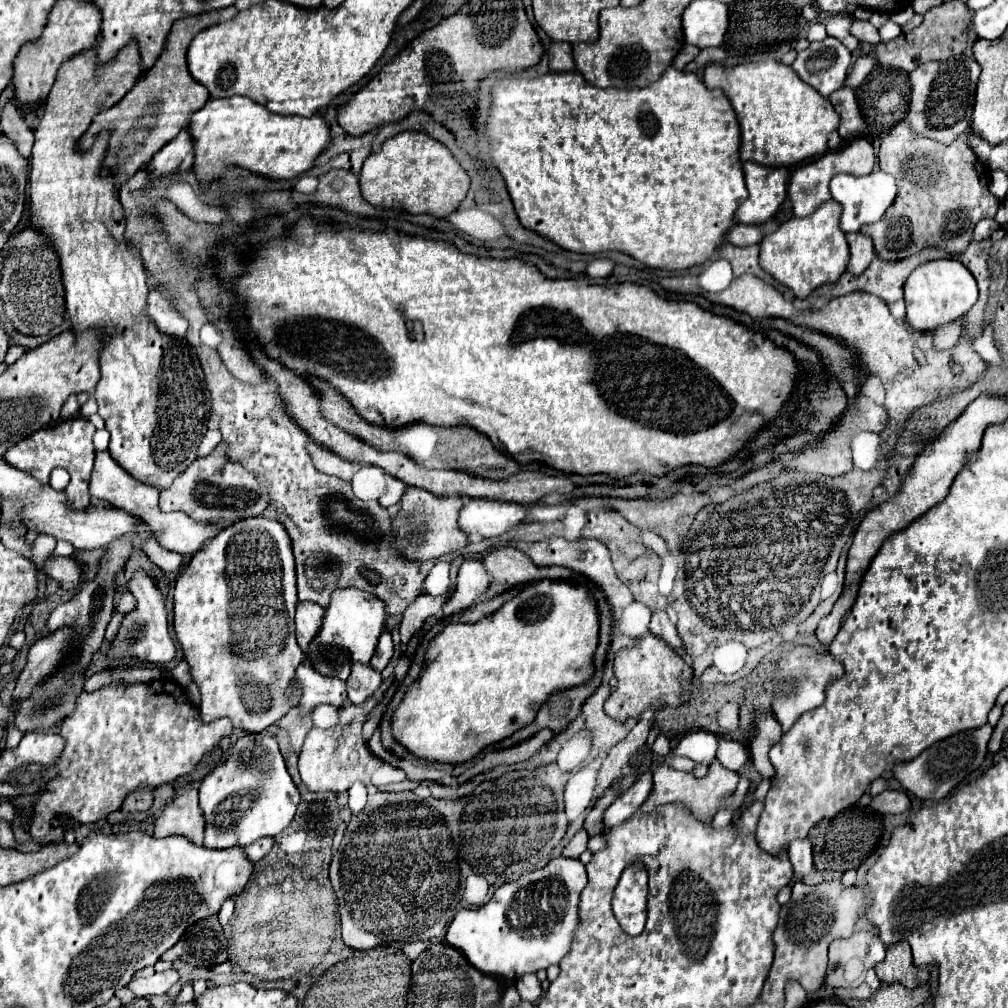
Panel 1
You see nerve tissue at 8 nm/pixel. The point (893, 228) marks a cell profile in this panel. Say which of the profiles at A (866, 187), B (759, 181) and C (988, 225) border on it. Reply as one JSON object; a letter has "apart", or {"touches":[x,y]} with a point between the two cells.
{"A":{"touches":[891,204]},"B":"apart","C":{"touches":[976,223]}}

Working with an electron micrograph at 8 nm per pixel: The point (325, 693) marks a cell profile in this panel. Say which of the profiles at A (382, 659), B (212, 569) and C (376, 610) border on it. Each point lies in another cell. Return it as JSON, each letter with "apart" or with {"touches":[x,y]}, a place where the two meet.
{"A":"apart","B":{"touches":[295,672]},"C":{"touches":[322,673]}}

